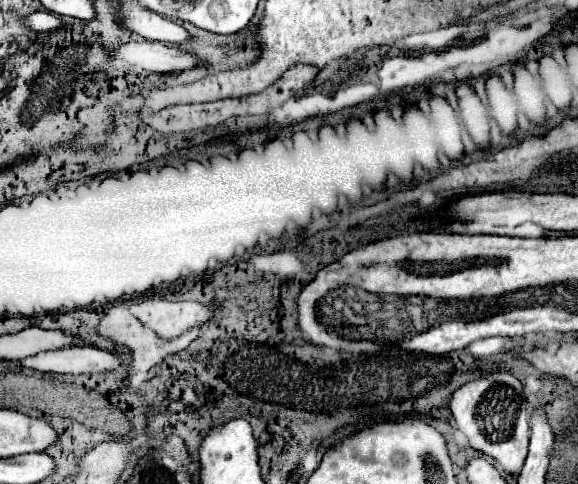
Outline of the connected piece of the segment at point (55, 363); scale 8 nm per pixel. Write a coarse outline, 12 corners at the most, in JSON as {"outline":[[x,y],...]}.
{"outline":[[92,347],[40,351],[18,361],[44,373],[100,373],[118,357]]}

